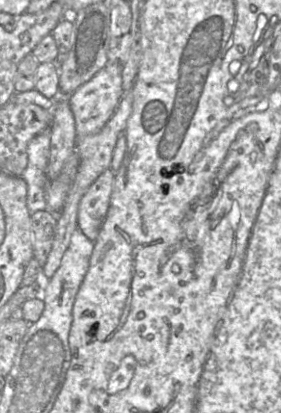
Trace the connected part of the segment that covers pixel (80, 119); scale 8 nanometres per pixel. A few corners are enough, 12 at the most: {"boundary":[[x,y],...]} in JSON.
{"boundary":[[106,65],[68,96],[78,139],[98,132],[123,95]]}

